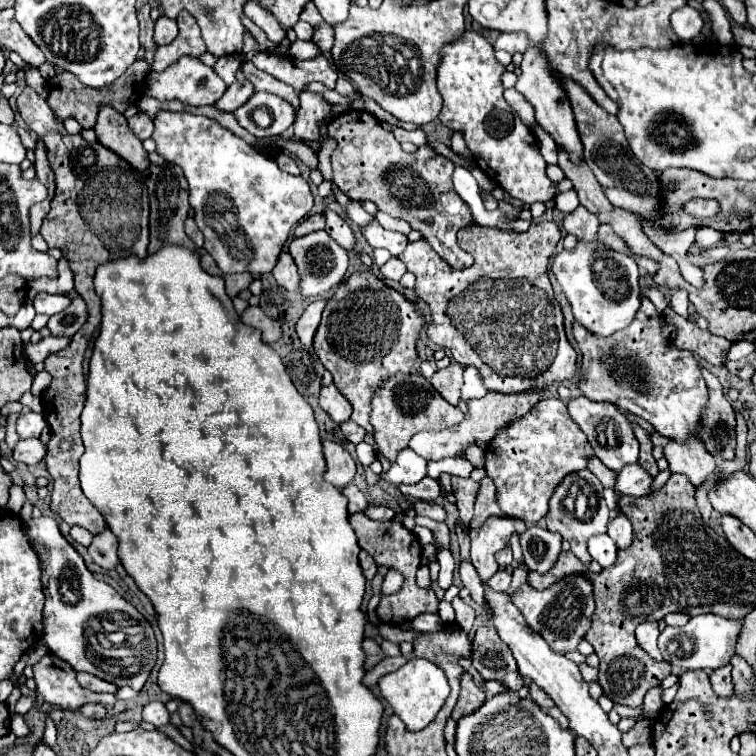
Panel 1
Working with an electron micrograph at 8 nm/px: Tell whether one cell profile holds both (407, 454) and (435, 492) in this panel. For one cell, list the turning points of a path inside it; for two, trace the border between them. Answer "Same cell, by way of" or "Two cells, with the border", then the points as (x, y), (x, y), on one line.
Two cells, with the border (398, 486), (402, 486), (403, 484), (419, 483), (424, 477), (427, 476)

